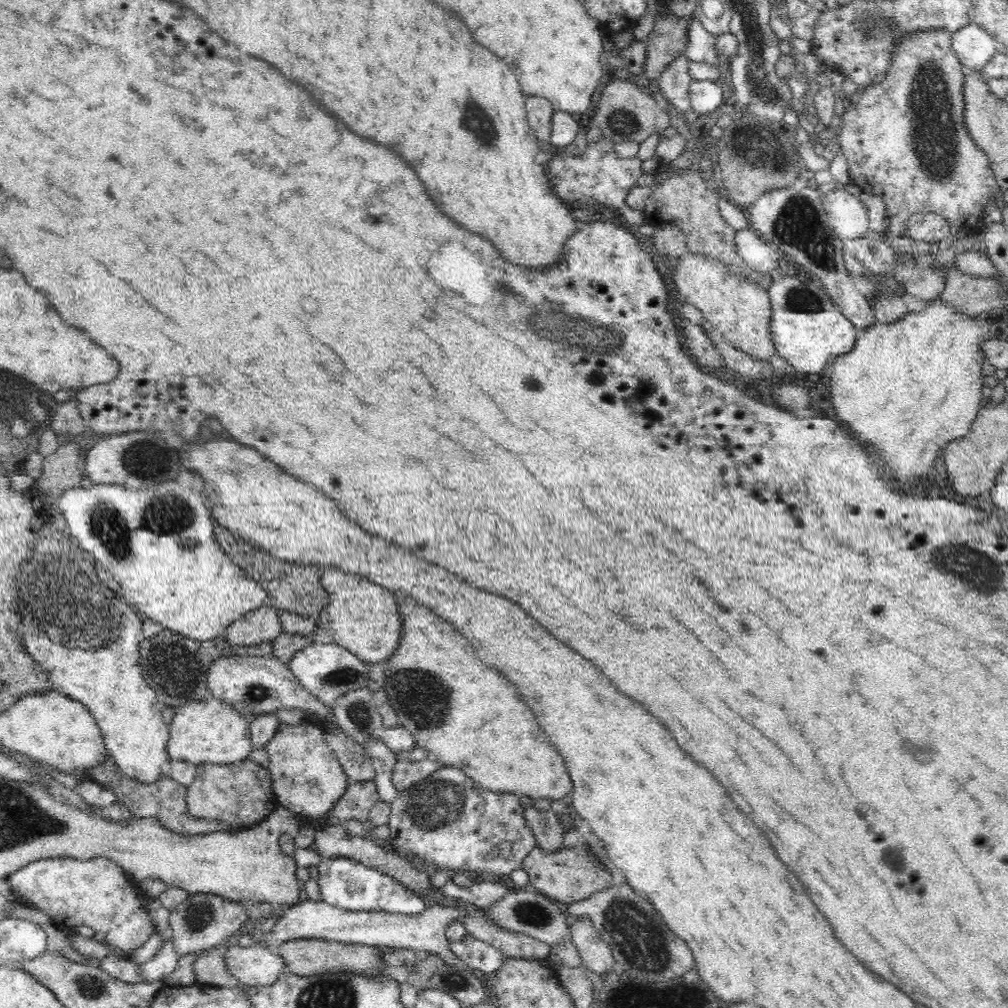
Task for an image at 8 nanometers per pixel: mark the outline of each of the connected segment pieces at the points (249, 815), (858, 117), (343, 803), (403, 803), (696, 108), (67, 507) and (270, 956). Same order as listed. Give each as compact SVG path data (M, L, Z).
M250 758L232 764L197 765L195 779L187 786L187 809L192 817L222 821L236 830L252 828L280 806L269 770Z
M918 30L918 32L910 32L910 34L904 34L904 40L894 46L894 58L892 58L892 63L890 68L886 70L886 74L881 79L860 90L860 102L850 105L849 110L842 115L842 122L838 130L839 146L849 164L851 182L853 185L862 186L864 190L869 190L872 194L883 197L889 214L888 238L886 241L896 251L898 251L898 226L902 224L904 227L912 214L933 212L943 215L949 221L952 238L958 238L958 236L965 236L962 226L964 226L966 218L970 218L972 214L978 216L980 210L983 210L984 206L988 204L990 196L1000 191L1000 186L997 185L994 172L990 167L988 155L978 148L965 125L965 118L963 117L964 110L966 110L963 90L964 80L966 80L965 69L953 50L951 33L948 30L926 30L926 32L925 30Z
M374 779L364 782L350 783L346 792L327 814L327 824L336 825L348 820L359 820L364 823L372 806L380 801Z
M441 767L434 774L430 774L424 781L416 783L412 787L400 791L398 796L391 802L391 813L389 815L389 837L388 846L400 853L413 852L415 856L424 858L428 864L434 862L434 866L444 869L462 872L473 877L492 877L497 878L500 875L510 874L516 869L520 869L524 857L537 845L532 829L524 819L525 808L520 804L519 796L514 793L494 793L486 788L482 788L472 780L465 772L456 767Z
M693 80L689 84L691 110L700 114L714 113L729 97L728 89L718 81Z
M176 479L168 480L164 485L163 489L142 489L134 490L129 489L120 485L107 485L107 484L97 484L92 488L83 488L82 486L75 489L68 489L59 496L51 496L47 500L50 508L57 507L60 509L61 513L66 519L66 529L69 536L72 536L82 549L90 553L92 560L100 562L106 570L110 570L114 574L114 578L118 580L117 583L120 584L122 594L122 600L124 602L130 602L134 604L146 618L162 624L162 626L168 630L174 632L180 632L182 636L186 638L200 638L200 640L206 640L206 638L216 638L223 634L224 630L228 628L234 621L242 618L245 614L260 608L260 606L269 602L267 592L264 588L261 588L258 583L256 583L251 577L244 576L242 572L242 567L238 568L234 561L224 553L224 550L218 545L216 541L216 536L214 534L214 524L210 519L210 514L208 508L202 503L200 495L196 489L182 486L180 482Z
M228 943L224 963L228 972L246 987L272 986L285 973L279 951L273 951L264 943L246 947Z

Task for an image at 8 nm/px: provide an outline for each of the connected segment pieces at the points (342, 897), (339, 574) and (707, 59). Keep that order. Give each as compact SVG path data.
M323 857L317 867L319 868L317 882L322 901L330 906L337 906L350 912L390 912L410 915L422 914L426 910L424 900L413 890L406 888L390 874L367 867L358 861L346 857Z
M320 567L322 587L328 593L329 603L319 613L319 628L329 632L334 639L333 643L342 646L361 658L364 662L385 663L394 652L398 650L400 643L402 623L401 615L397 607L395 593L386 587L382 587L358 574L347 574L336 567Z
M696 17L689 22L689 28L690 42L686 52L689 61L712 64L719 68L719 71L727 74L727 60L718 57L716 53L716 36L709 34Z

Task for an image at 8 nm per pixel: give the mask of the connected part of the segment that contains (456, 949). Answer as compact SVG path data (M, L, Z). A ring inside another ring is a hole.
M466 935L462 940L448 942L448 950L474 970L490 975L502 966L505 954L490 943Z

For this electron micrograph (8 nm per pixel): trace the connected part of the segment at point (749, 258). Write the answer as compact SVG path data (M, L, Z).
M753 229L737 230L735 234L738 256L756 272L769 273L778 267L780 252L764 241Z

